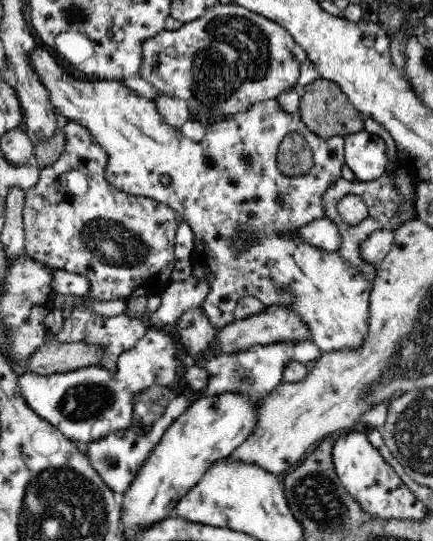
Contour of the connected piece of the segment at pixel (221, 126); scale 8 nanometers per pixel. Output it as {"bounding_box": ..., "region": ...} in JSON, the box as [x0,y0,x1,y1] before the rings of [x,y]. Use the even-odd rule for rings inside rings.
{"bounding_box":[31,46,372,352],"region":[[[37,46],[31,54],[31,63],[35,73],[39,75],[41,83],[47,87],[49,91],[49,100],[57,116],[62,121],[75,121],[82,124],[92,134],[93,139],[103,147],[103,150],[107,151],[108,164],[106,166],[105,177],[106,180],[112,184],[112,186],[119,191],[119,193],[131,194],[132,196],[143,196],[157,201],[159,204],[165,204],[169,206],[173,211],[177,211],[180,218],[183,218],[189,227],[195,234],[195,248],[192,256],[189,258],[192,264],[192,276],[196,276],[201,280],[206,280],[210,284],[210,291],[206,298],[203,300],[203,304],[199,308],[203,309],[205,314],[209,317],[211,324],[215,328],[221,328],[231,324],[233,321],[233,314],[237,307],[238,301],[244,297],[253,297],[261,301],[261,303],[267,307],[287,307],[297,313],[301,317],[301,320],[307,325],[310,332],[310,340],[312,340],[322,352],[338,351],[339,349],[357,349],[362,347],[364,338],[366,337],[368,326],[369,326],[369,300],[371,300],[372,282],[369,279],[365,279],[363,272],[359,271],[359,267],[345,261],[339,251],[327,251],[319,247],[308,244],[305,240],[300,238],[294,238],[292,236],[294,231],[297,231],[300,227],[310,224],[312,220],[321,218],[324,212],[323,207],[323,196],[326,191],[335,183],[337,180],[342,178],[342,168],[344,164],[344,137],[343,136],[330,136],[321,137],[317,136],[314,132],[311,132],[305,123],[300,119],[300,113],[285,112],[279,104],[277,99],[263,100],[263,102],[257,102],[247,109],[247,112],[238,112],[230,116],[229,119],[214,123],[212,126],[206,129],[205,136],[201,141],[194,141],[187,138],[182,130],[175,128],[163,118],[163,115],[159,113],[156,107],[156,102],[149,100],[147,97],[139,96],[133,89],[125,86],[120,81],[105,81],[105,80],[81,80],[80,78],[74,78],[69,76],[65,72],[63,65],[57,63],[56,57],[53,55],[53,49],[46,48],[46,46]],[[289,133],[299,133],[303,135],[311,147],[313,155],[314,165],[311,171],[304,176],[287,177],[279,171],[277,165],[277,153],[278,146],[281,144],[283,137]],[[240,232],[253,233],[253,240],[251,244],[244,248],[240,253],[235,251],[235,247],[231,245],[234,242],[234,237]]]}

